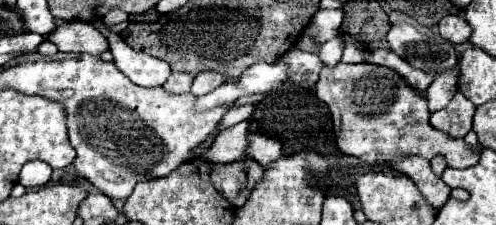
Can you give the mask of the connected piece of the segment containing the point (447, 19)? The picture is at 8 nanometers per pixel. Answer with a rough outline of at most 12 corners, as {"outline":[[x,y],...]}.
{"outline":[[443,16],[439,34],[449,42],[465,42],[471,28],[463,16]]}

